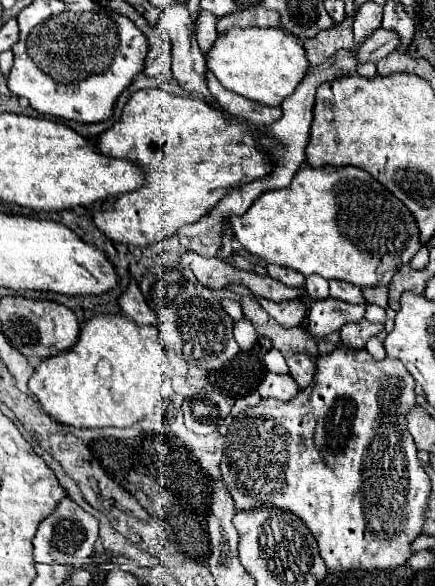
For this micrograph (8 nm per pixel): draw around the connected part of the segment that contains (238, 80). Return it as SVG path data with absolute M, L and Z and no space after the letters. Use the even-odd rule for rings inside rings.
M235 28L219 34L207 54L207 68L231 92L267 106L281 106L305 78L309 62L297 36L283 28Z

